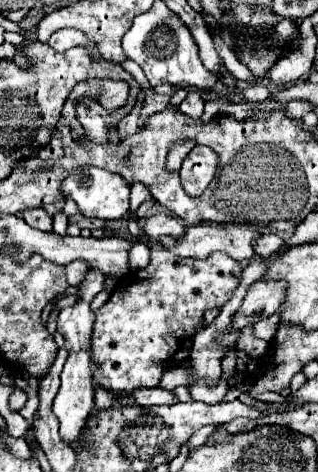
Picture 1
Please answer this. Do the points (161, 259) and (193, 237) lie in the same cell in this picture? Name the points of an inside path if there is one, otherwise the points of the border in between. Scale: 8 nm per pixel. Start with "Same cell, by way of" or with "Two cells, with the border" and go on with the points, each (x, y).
Two cells, with the border (186, 226), (182, 237), (165, 236), (161, 238), (161, 244), (181, 258), (206, 260), (210, 255), (222, 252), (243, 264)

